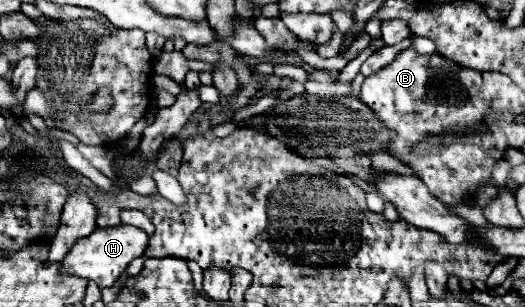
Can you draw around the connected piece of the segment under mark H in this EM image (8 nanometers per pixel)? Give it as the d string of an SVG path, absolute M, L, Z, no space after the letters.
M116 224L116 226L108 226L108 228L96 228L96 232L92 232L92 236L78 240L70 248L70 252L68 252L68 256L64 256L60 268L62 268L62 274L96 280L100 288L108 288L120 278L120 274L128 268L128 264L134 258L144 256L146 246L148 246L148 234L136 226Z

